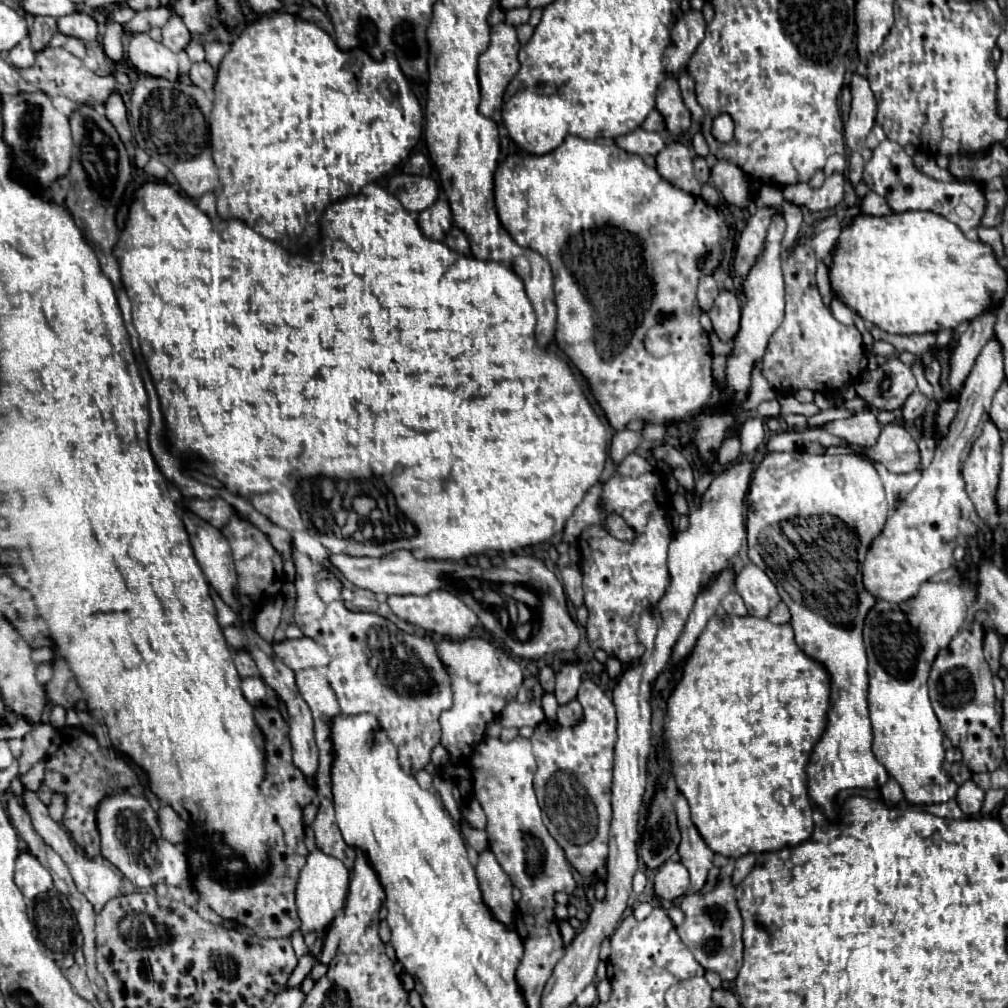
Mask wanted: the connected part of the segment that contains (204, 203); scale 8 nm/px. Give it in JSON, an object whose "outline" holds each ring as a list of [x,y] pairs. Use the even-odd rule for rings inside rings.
{"outline":[[[205,194],[199,202],[197,202],[199,210],[203,210],[203,214],[207,214],[213,222],[219,222],[219,214],[215,210],[215,194]]]}

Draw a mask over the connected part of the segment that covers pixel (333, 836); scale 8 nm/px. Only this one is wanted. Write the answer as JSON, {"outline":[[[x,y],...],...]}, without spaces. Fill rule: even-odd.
{"outline":[[[319,808],[317,818],[311,824],[311,830],[315,832],[315,846],[323,854],[329,854],[333,858],[339,858],[347,868],[353,866],[355,850],[343,844],[343,838],[339,834],[339,828],[335,824],[335,816],[329,810]]]}

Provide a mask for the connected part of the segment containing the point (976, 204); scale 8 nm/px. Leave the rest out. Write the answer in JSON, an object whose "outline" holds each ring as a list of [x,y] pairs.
{"outline":[[[891,140],[881,142],[873,150],[873,158],[865,164],[865,184],[869,190],[879,194],[887,206],[893,212],[905,212],[905,210],[929,210],[937,212],[963,230],[964,233],[978,227],[984,216],[987,201],[983,188],[975,186],[972,182],[939,182],[923,174],[913,158],[897,144]]]}

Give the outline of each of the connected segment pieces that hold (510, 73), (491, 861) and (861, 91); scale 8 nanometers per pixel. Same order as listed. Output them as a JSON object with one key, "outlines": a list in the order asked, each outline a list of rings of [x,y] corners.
{"outlines":[[[[499,22],[497,26],[491,28],[491,44],[485,50],[485,54],[479,58],[479,84],[481,84],[481,106],[479,112],[483,116],[493,118],[495,122],[501,122],[501,112],[503,112],[503,96],[505,96],[505,88],[507,84],[515,78],[515,74],[519,72],[519,48],[521,42],[517,38],[517,30],[515,26],[507,24],[507,22]]],[[[487,850],[479,854],[477,878],[479,878],[479,890],[483,896],[483,902],[491,910],[493,918],[513,928],[513,910],[515,910],[515,902],[511,894],[513,884],[509,876],[503,872],[503,868],[499,866],[493,852]]],[[[853,74],[851,78],[851,94],[853,104],[845,122],[845,144],[851,152],[857,152],[865,146],[865,138],[875,124],[877,106],[867,80],[859,74]]]]}

